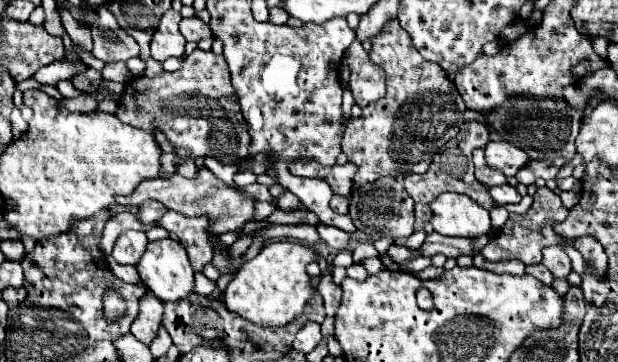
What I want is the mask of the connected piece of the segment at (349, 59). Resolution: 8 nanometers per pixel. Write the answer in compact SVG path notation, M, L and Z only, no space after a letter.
M358 39L346 50L342 63L350 65L352 75L348 85L352 89L356 105L364 107L384 97L384 73L370 61Z

